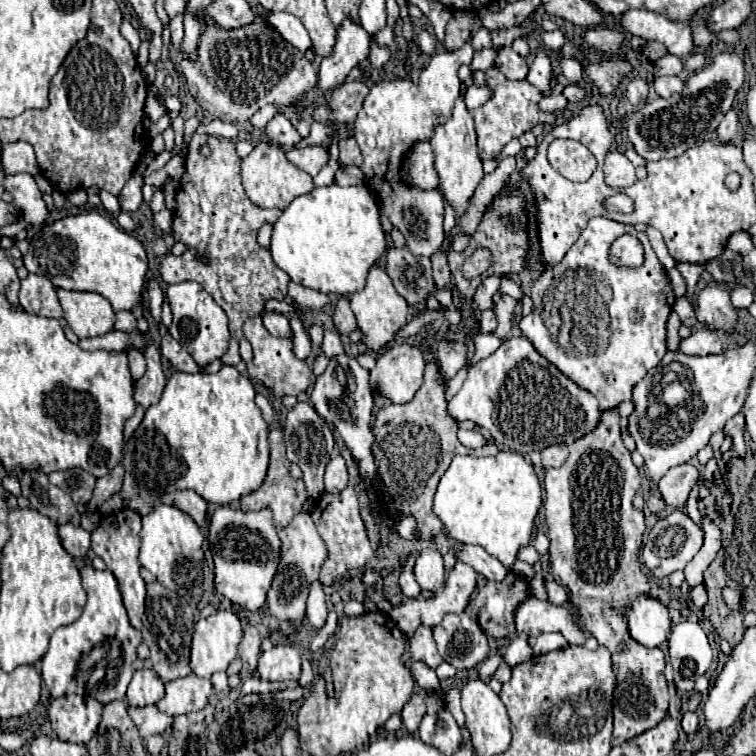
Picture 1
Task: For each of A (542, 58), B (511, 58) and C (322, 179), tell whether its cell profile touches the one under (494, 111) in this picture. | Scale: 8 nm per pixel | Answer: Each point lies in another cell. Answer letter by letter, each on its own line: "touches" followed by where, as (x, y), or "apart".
A: touches (535, 86)
B: touches (506, 75)
C: apart

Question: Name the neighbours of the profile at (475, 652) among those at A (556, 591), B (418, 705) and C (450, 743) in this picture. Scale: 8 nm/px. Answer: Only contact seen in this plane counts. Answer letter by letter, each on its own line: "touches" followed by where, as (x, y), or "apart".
A: apart
B: apart
C: apart

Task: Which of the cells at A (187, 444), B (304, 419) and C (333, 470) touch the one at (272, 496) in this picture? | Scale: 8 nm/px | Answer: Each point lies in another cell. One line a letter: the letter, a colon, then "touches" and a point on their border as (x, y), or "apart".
A: touches (266, 470)
B: touches (285, 445)
C: apart

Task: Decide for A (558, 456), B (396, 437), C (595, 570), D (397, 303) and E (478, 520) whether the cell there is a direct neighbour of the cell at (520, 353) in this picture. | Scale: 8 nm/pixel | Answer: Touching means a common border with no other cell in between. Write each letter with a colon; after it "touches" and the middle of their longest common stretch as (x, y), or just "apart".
A: touches (553, 445)
B: touches (450, 415)
C: touches (590, 432)
D: apart
E: touches (513, 451)

